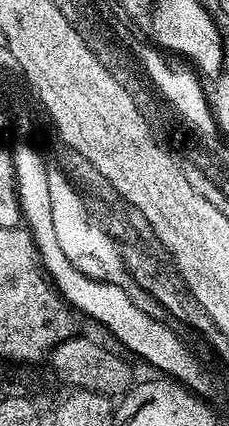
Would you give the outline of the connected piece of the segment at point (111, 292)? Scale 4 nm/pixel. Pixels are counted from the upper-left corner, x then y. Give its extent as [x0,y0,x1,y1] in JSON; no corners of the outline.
[16,149,204,382]

